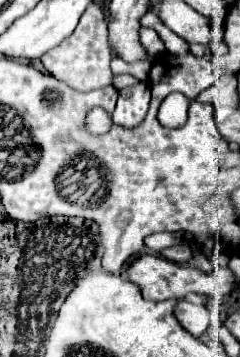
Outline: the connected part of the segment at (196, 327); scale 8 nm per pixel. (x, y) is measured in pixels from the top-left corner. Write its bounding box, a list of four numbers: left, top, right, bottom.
[176,301,208,337]

